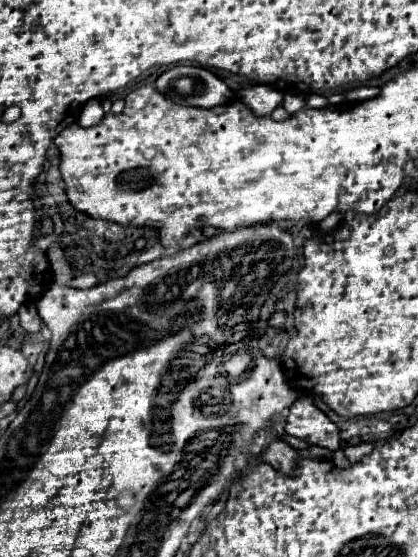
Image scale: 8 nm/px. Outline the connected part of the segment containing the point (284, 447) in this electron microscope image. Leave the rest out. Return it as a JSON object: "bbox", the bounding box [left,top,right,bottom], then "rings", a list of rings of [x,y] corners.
{"bbox":[260,439,296,473],"rings":[[[276,439],[276,441],[272,441],[262,453],[260,453],[260,459],[264,461],[264,463],[270,463],[274,469],[278,469],[278,471],[282,471],[282,473],[292,473],[294,471],[294,459],[296,459],[296,451],[288,445],[288,443],[284,443],[284,441],[280,441],[280,439]]]}

